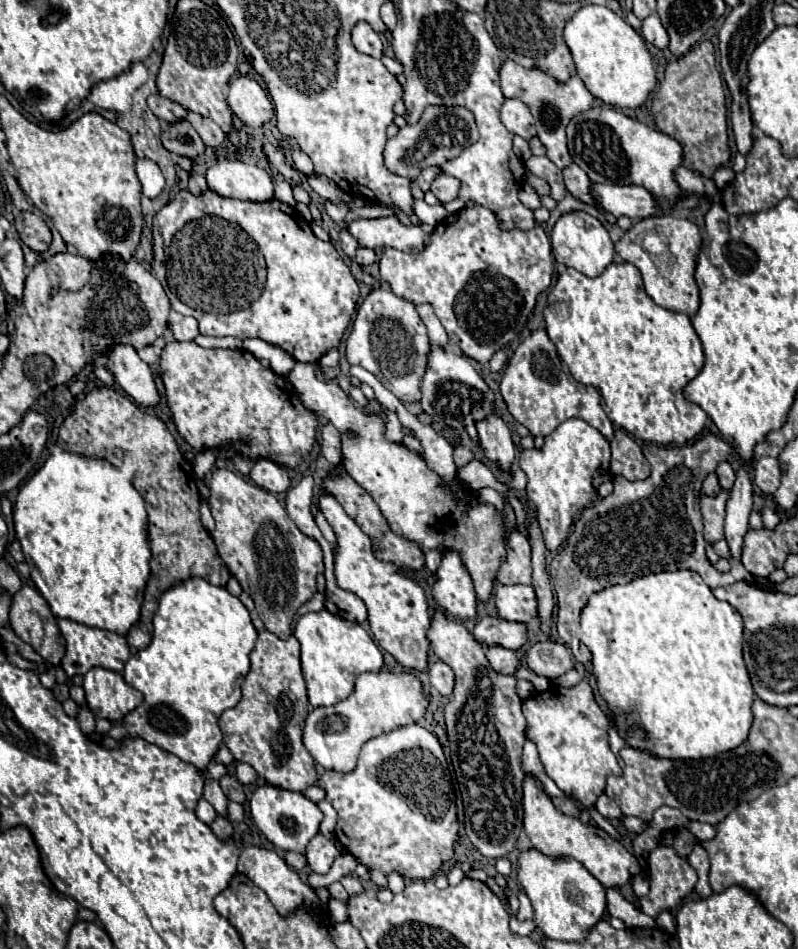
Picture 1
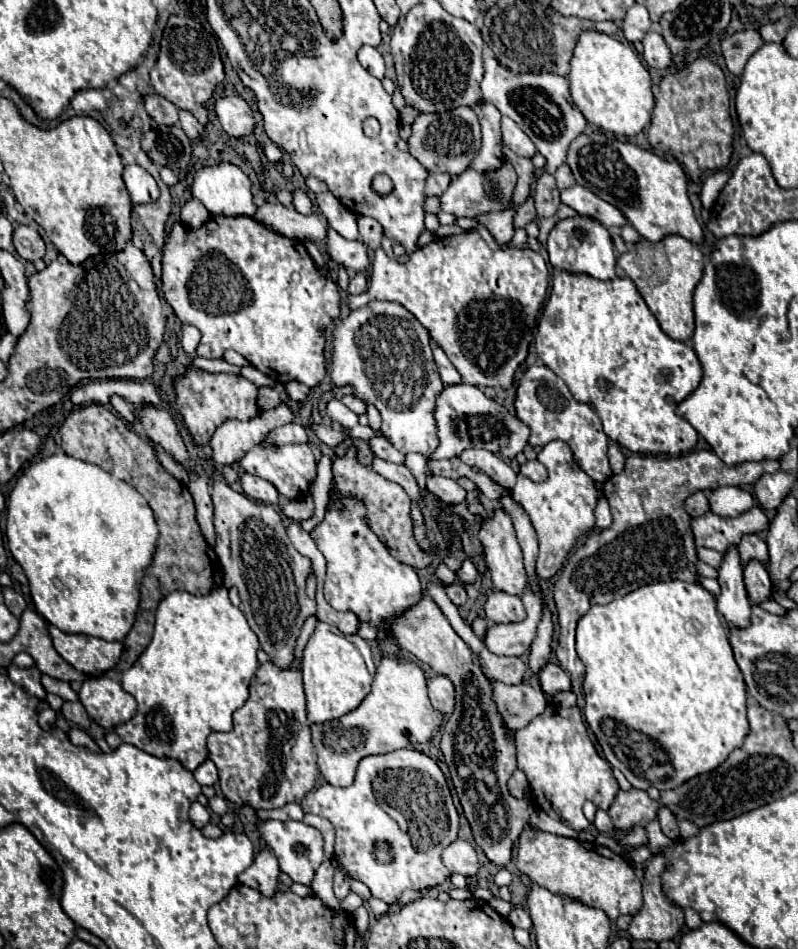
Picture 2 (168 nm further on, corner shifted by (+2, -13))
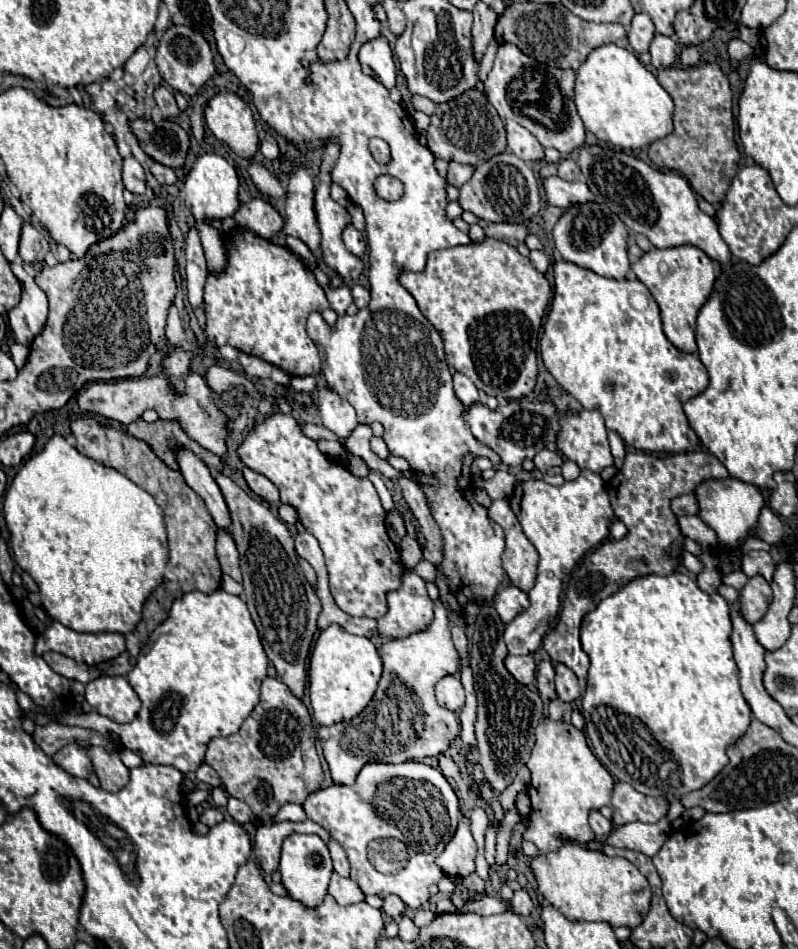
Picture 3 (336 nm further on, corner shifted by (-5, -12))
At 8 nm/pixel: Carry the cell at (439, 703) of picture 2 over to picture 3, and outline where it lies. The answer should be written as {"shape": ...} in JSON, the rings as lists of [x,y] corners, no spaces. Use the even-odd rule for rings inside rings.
{"shape":[[[444,676],[436,684],[436,700],[440,706],[458,712],[464,706],[464,688],[456,676]]]}

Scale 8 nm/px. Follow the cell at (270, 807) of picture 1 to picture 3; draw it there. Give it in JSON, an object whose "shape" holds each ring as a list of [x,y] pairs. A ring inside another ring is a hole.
{"shape":[[[292,834],[284,840],[278,872],[282,876],[282,886],[292,900],[298,900],[306,908],[316,908],[328,894],[328,882],[332,876],[332,860],[326,844],[316,834]]]}

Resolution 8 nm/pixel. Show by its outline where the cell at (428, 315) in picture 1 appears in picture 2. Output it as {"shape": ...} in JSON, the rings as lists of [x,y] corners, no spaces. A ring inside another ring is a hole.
{"shape":[[[431,341],[431,349],[433,349],[433,359],[435,359],[435,363],[437,363],[441,381],[443,381],[445,385],[447,385],[447,383],[459,383],[459,381],[461,381],[461,375],[457,373],[457,369],[453,367],[453,363],[447,359],[445,351],[443,351],[435,341]]]}

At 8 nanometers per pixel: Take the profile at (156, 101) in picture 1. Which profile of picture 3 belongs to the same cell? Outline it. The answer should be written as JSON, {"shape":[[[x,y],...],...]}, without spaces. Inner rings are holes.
{"shape":[[[156,86],[154,90],[154,100],[158,104],[158,108],[162,110],[164,118],[174,118],[178,114],[178,106],[176,106],[176,100],[172,96],[172,90],[168,86]]]}

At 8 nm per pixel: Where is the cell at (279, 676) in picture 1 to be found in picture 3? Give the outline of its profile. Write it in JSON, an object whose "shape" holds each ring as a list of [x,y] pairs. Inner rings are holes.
{"shape":[[[266,678],[260,690],[260,702],[244,720],[242,728],[224,738],[212,738],[206,762],[218,772],[226,792],[244,800],[254,816],[268,824],[286,804],[304,804],[322,784],[322,766],[316,752],[316,730],[302,700],[294,698],[284,682]]]}

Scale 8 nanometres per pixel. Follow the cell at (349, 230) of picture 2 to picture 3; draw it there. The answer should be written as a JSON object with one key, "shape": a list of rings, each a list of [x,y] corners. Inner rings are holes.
{"shape":[[[348,226],[348,228],[344,230],[342,238],[344,238],[344,244],[346,244],[346,248],[348,248],[350,254],[354,254],[354,256],[358,256],[358,258],[364,256],[364,252],[366,252],[366,242],[362,240],[362,234],[360,234],[354,226]]]}

